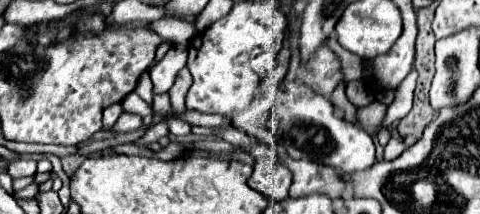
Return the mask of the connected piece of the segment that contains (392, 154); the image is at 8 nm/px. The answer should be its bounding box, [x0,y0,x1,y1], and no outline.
[384,138,406,160]

